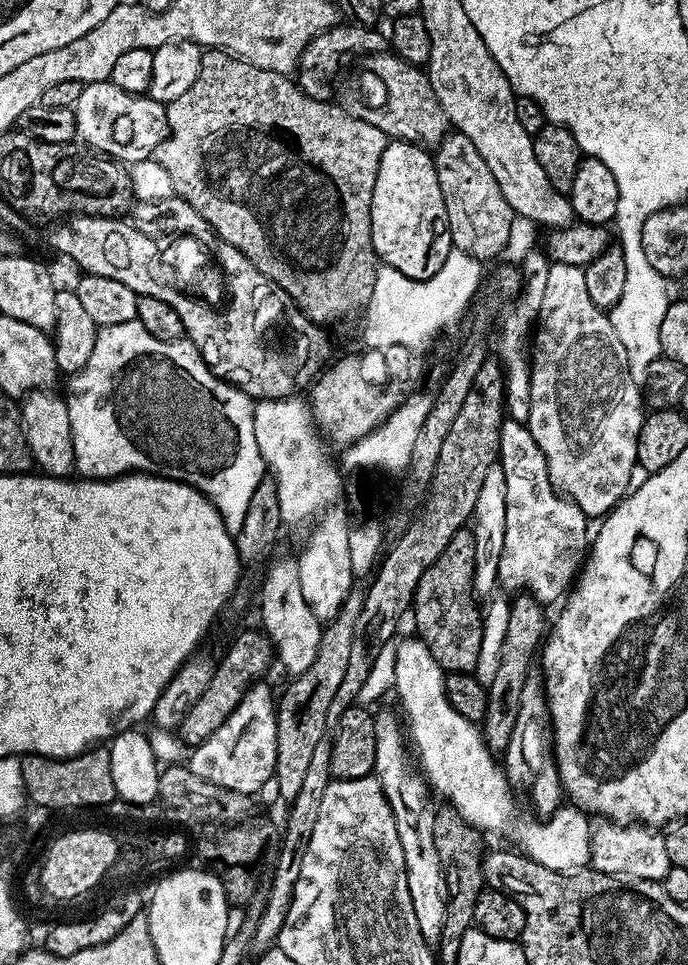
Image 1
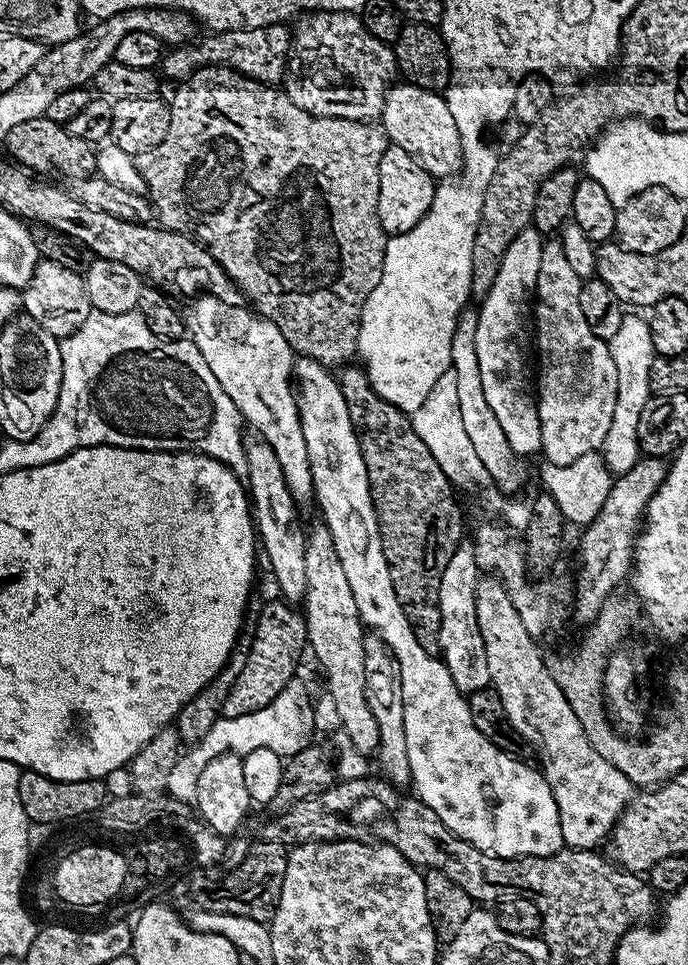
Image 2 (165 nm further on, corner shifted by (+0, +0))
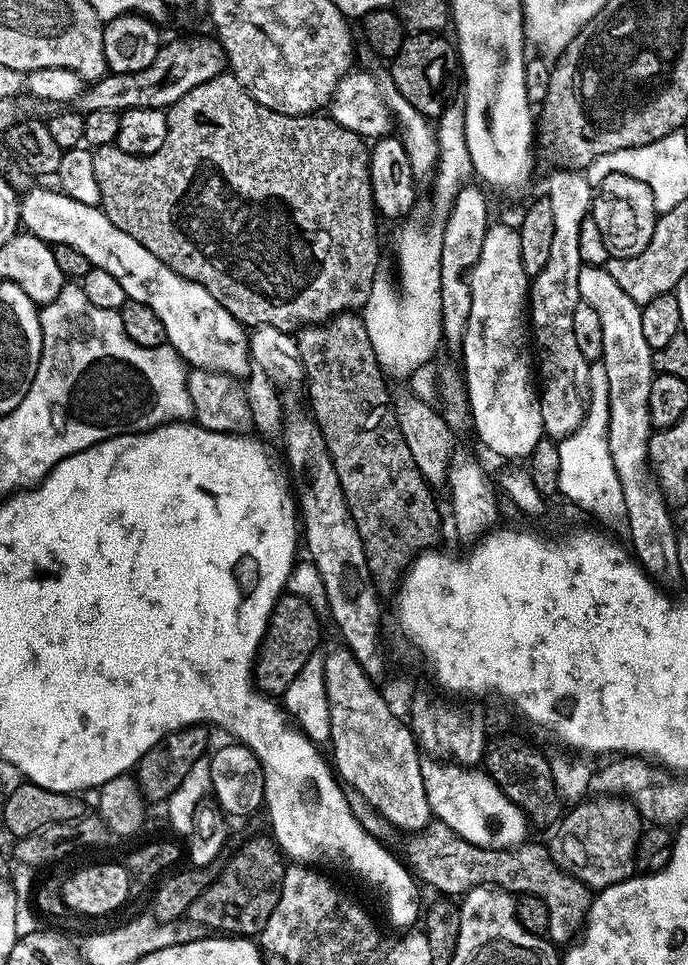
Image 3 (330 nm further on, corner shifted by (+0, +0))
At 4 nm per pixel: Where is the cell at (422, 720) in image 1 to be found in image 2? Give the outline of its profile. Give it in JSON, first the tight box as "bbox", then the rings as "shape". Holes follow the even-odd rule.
{"bbox":[296,359,565,859],"shape":[[[303,359],[296,370],[296,393],[297,404],[299,406],[299,422],[302,426],[302,436],[306,441],[307,458],[310,459],[310,470],[312,480],[312,493],[313,499],[316,500],[321,512],[322,522],[331,532],[331,538],[334,541],[334,546],[338,550],[338,558],[342,562],[342,570],[346,570],[346,579],[350,581],[350,590],[354,590],[354,602],[358,606],[358,614],[361,621],[369,629],[375,630],[381,639],[384,640],[385,645],[392,653],[395,660],[396,671],[401,686],[402,706],[405,708],[405,734],[406,734],[406,749],[408,751],[408,760],[410,761],[411,770],[411,783],[415,787],[417,797],[423,801],[424,804],[430,806],[437,814],[439,820],[451,830],[454,835],[462,838],[466,842],[470,842],[476,849],[495,855],[498,857],[506,857],[512,859],[514,857],[550,857],[555,853],[563,851],[565,847],[564,839],[562,838],[561,818],[558,814],[558,806],[554,800],[553,791],[550,790],[549,783],[546,782],[543,771],[532,765],[508,754],[499,743],[496,743],[491,737],[482,734],[482,730],[478,730],[478,726],[474,726],[474,718],[468,709],[468,702],[465,693],[460,692],[456,688],[454,678],[450,678],[450,670],[444,665],[443,659],[434,658],[433,653],[430,653],[421,646],[418,638],[414,634],[414,630],[410,626],[410,622],[404,613],[402,602],[398,602],[394,586],[390,582],[390,566],[386,562],[386,554],[382,554],[382,538],[380,537],[380,527],[376,521],[376,507],[372,504],[372,495],[370,494],[369,486],[369,472],[366,470],[365,459],[362,458],[360,440],[356,436],[356,429],[353,423],[350,422],[349,408],[346,406],[345,396],[342,394],[339,381],[325,365],[317,363],[316,360]]]}

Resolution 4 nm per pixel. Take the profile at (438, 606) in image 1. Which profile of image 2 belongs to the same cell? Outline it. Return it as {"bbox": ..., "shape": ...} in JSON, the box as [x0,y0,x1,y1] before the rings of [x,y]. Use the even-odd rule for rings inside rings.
{"bbox":[338,366,464,654],"shape":[[[344,366],[339,369],[338,381],[346,406],[349,408],[350,422],[356,429],[360,440],[362,458],[369,472],[372,504],[376,507],[376,521],[382,538],[382,554],[390,566],[390,582],[396,591],[398,602],[402,602],[406,618],[426,651],[436,654],[440,650],[440,579],[442,570],[460,547],[464,536],[464,516],[452,497],[454,485],[446,478],[433,454],[426,448],[425,442],[418,438],[412,428],[409,413],[395,408],[372,389],[372,383],[363,367]]]}

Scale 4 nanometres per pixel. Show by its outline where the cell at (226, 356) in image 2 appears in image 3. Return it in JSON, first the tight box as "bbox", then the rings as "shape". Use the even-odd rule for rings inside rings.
{"bbox":[20,186,249,378],"shape":[[[32,186],[23,193],[20,200],[20,223],[39,240],[45,240],[53,246],[65,244],[66,247],[81,252],[89,260],[87,263],[91,267],[104,268],[110,274],[114,274],[128,300],[142,302],[150,306],[154,314],[158,314],[167,343],[176,349],[181,360],[209,372],[227,372],[229,376],[237,378],[249,375],[249,337],[246,335],[245,325],[233,318],[197,280],[187,280],[184,276],[179,276],[173,268],[163,264],[153,252],[146,250],[142,242],[126,234],[126,230],[118,230],[118,226],[114,226],[114,222],[110,222],[110,218],[104,213],[103,207],[86,206],[59,190],[51,192],[48,188]]]}

